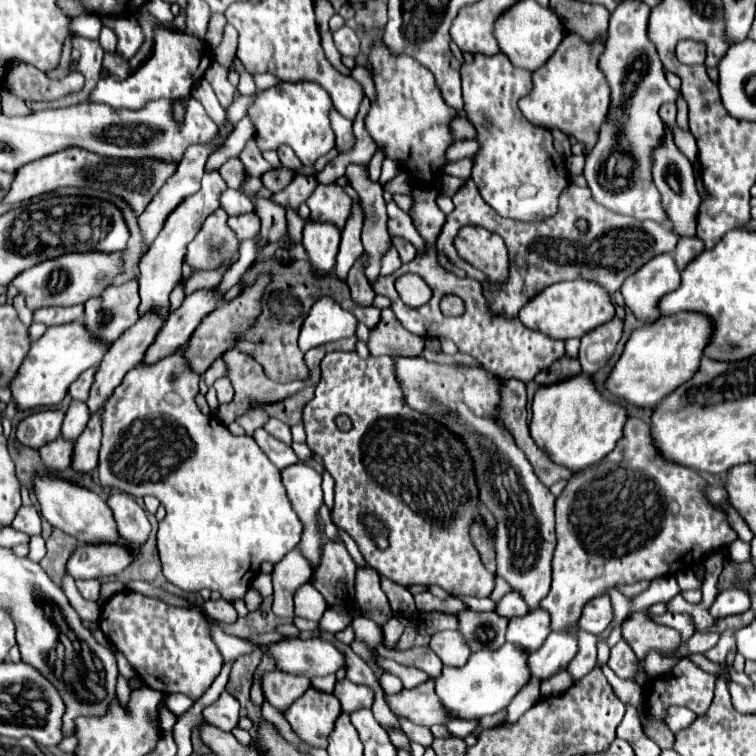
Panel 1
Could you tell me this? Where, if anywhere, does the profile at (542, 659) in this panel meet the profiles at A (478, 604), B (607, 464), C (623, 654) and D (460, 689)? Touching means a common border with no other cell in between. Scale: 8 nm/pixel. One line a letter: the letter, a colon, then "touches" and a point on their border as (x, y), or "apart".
A: apart
B: touches (566, 629)
C: apart
D: touches (528, 665)

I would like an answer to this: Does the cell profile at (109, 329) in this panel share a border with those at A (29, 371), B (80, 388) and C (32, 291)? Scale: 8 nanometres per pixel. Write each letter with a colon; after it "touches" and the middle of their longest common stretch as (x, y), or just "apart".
A: touches (94, 333)
B: apart
C: touches (100, 295)

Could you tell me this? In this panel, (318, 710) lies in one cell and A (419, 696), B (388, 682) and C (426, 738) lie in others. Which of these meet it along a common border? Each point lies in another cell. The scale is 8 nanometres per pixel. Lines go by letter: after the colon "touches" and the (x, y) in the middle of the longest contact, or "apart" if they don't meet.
A: apart
B: apart
C: apart

